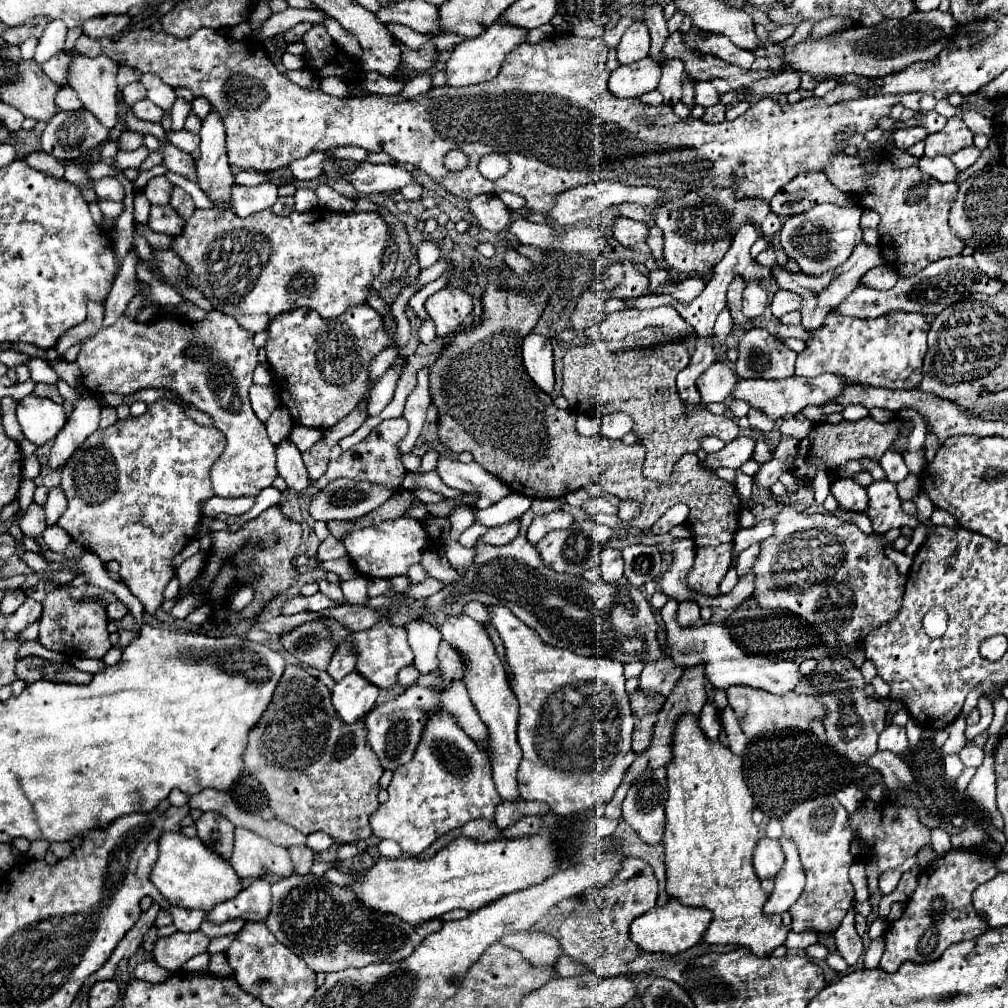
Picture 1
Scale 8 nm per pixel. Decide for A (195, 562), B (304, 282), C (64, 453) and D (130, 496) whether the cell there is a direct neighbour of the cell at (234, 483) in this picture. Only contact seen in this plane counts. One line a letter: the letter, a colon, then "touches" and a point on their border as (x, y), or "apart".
A: apart
B: touches (235, 320)
C: touches (94, 395)
D: touches (218, 457)

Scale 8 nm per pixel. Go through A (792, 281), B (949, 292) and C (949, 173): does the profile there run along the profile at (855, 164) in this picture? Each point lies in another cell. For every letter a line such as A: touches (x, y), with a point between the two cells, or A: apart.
A: touches (881, 254)
B: touches (930, 264)
C: touches (933, 176)

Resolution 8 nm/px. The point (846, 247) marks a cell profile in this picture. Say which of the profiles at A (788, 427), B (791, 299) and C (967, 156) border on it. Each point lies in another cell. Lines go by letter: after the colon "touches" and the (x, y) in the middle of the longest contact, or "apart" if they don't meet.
A: apart
B: apart
C: apart

